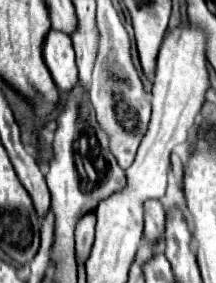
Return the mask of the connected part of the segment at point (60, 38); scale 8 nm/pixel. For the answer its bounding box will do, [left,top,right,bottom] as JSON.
[42,29,78,91]

